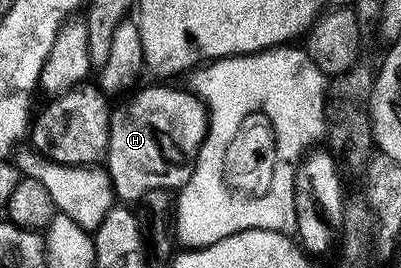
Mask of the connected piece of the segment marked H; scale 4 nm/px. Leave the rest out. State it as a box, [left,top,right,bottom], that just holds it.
[104,83,208,202]

